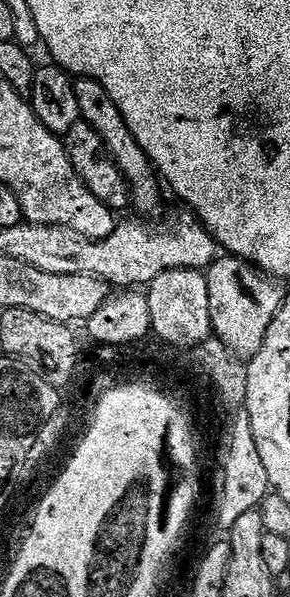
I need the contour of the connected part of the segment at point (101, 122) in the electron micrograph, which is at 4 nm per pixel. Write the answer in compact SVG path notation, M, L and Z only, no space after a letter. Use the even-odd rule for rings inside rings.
M78 77L74 79L74 88L76 89L76 101L79 102L82 110L82 119L88 125L92 125L96 133L100 133L107 153L112 156L115 165L126 174L126 179L130 183L133 206L135 208L138 206L143 211L141 212L143 216L153 216L150 214L162 203L163 188L159 183L160 176L154 164L144 153L144 149L140 149L136 137L132 137L132 129L128 129L128 121L124 121L124 113L116 109L116 101L112 101L108 89L104 89L100 81Z

